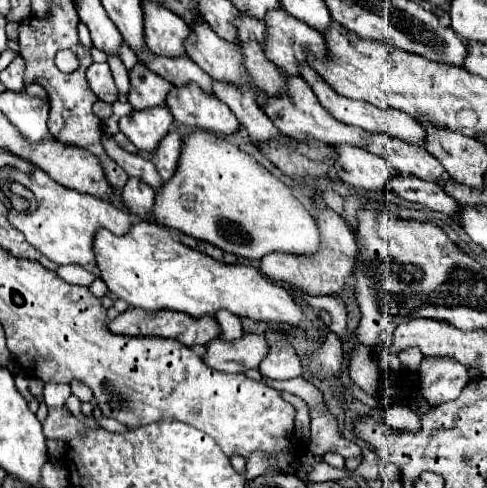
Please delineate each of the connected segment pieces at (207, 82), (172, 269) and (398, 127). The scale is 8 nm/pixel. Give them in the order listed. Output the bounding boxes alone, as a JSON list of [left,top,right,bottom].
[[148,54,214,94],[94,222,306,326],[304,66,428,146]]

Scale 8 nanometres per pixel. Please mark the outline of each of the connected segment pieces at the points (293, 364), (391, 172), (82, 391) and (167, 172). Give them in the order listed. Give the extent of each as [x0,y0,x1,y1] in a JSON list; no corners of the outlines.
[[260,330,302,380],[338,146,398,192],[70,382,92,402],[154,130,182,182]]

